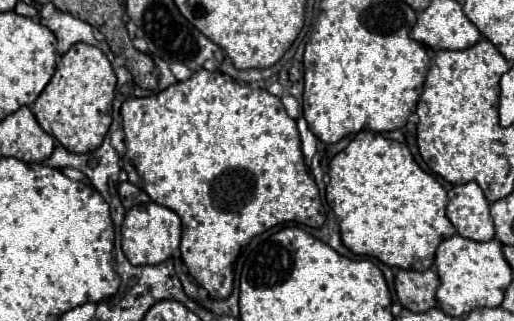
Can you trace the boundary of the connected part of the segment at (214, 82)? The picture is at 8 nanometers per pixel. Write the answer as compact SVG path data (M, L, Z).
M199 70L189 80L177 82L177 84L165 88L163 92L159 92L155 96L127 98L121 106L121 116L123 116L122 129L125 134L125 146L127 146L127 152L123 156L123 170L129 176L129 182L143 188L151 196L153 202L177 212L177 216L183 222L181 258L183 258L185 266L189 268L189 274L197 280L197 284L201 288L205 288L209 292L211 298L215 298L215 300L229 298L229 294L233 290L233 262L237 260L237 254L239 254L241 246L247 246L253 236L263 234L271 226L277 226L277 224L283 224L283 222L297 222L297 224L315 226L315 228L325 222L325 208L323 208L321 198L319 198L319 188L317 188L315 180L311 178L311 174L309 174L309 170L303 162L297 124L295 124L293 118L289 118L281 100L277 96L269 94L267 90L251 88L251 86L239 86L219 70L215 70L215 72Z

